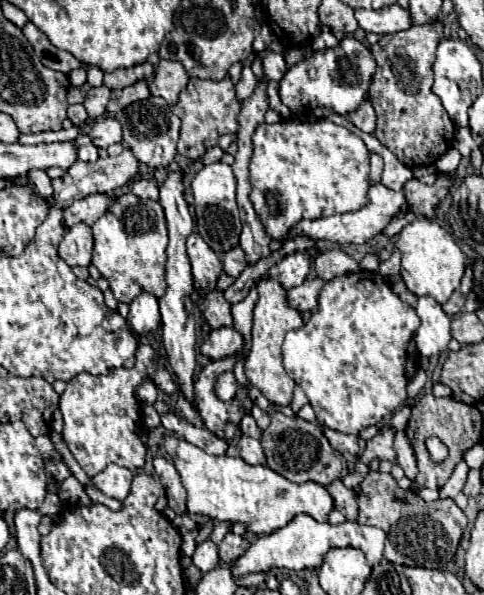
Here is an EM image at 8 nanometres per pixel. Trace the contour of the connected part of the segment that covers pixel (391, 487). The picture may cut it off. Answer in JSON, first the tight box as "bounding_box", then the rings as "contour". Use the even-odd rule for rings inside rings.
{"bounding_box":[357,471,467,569],"contour":[[[371,471],[361,483],[359,491],[359,517],[357,523],[373,525],[387,533],[385,559],[393,565],[415,565],[427,569],[445,569],[449,563],[447,551],[457,551],[463,529],[467,527],[465,513],[453,499],[425,503],[411,491],[399,489],[391,475]]]}

